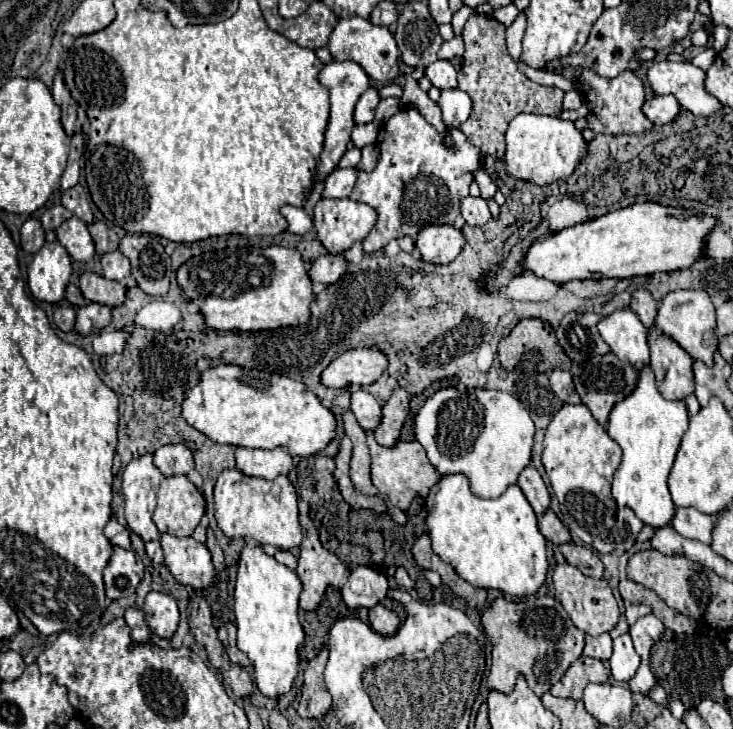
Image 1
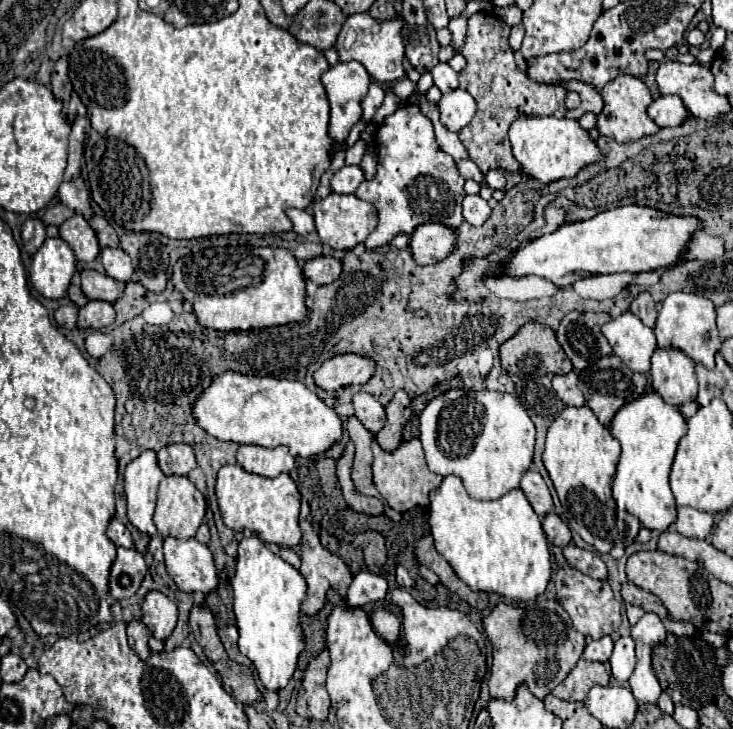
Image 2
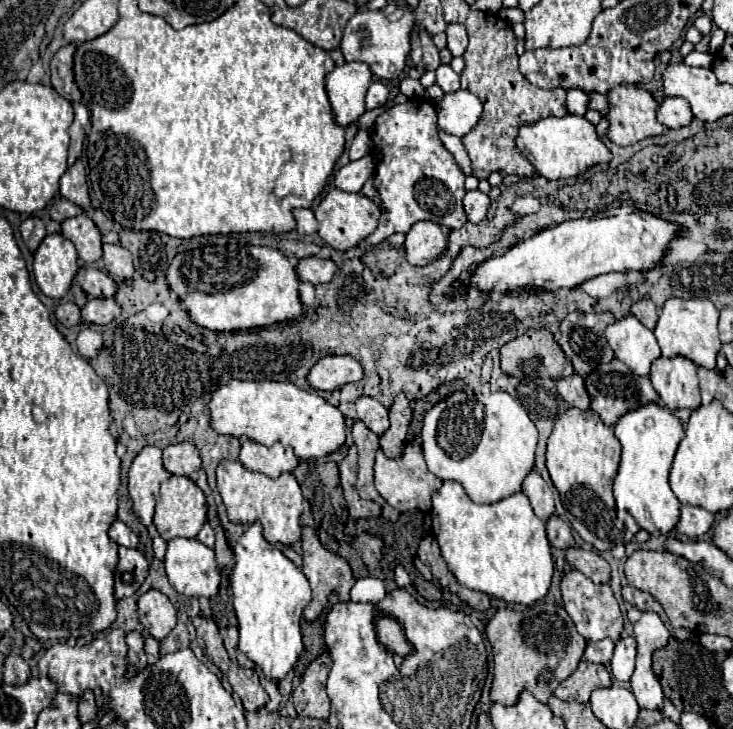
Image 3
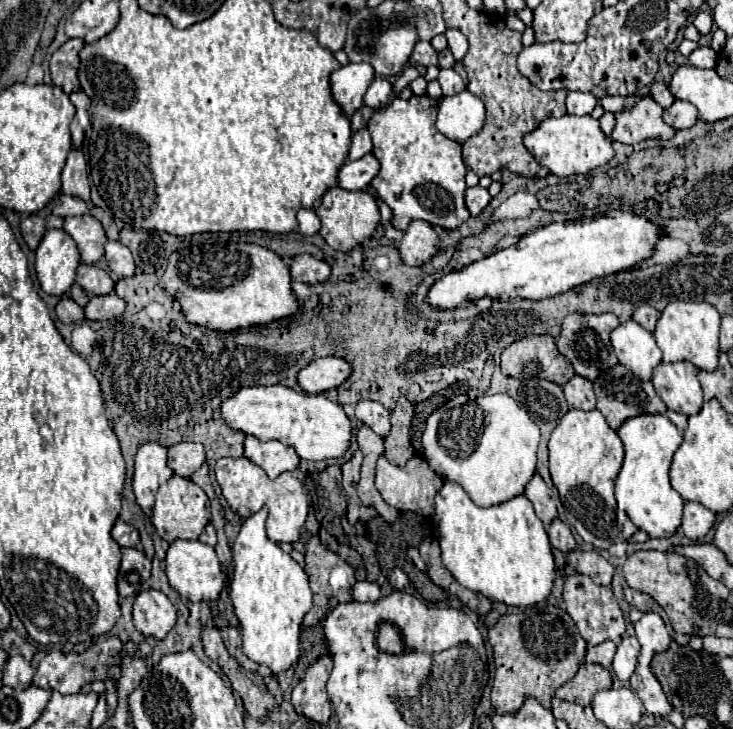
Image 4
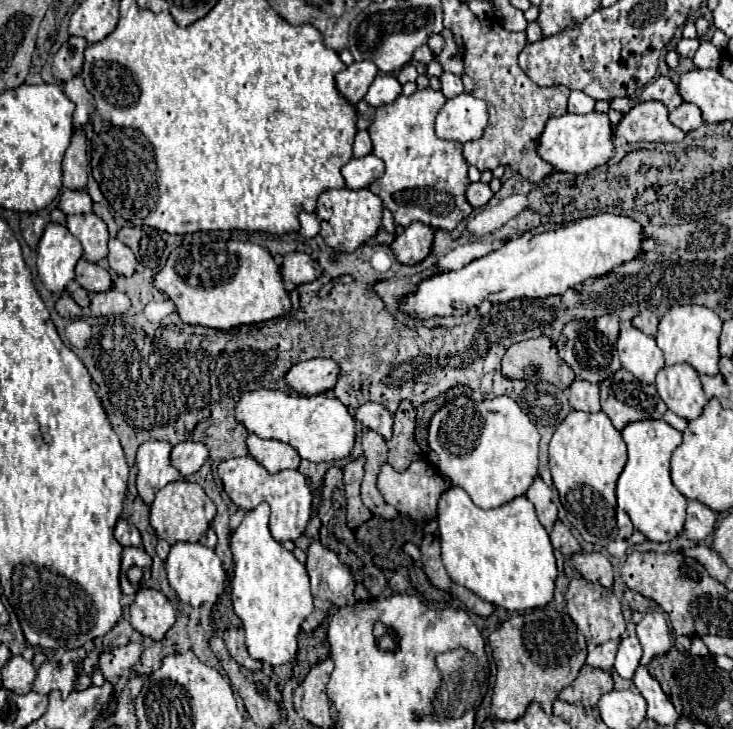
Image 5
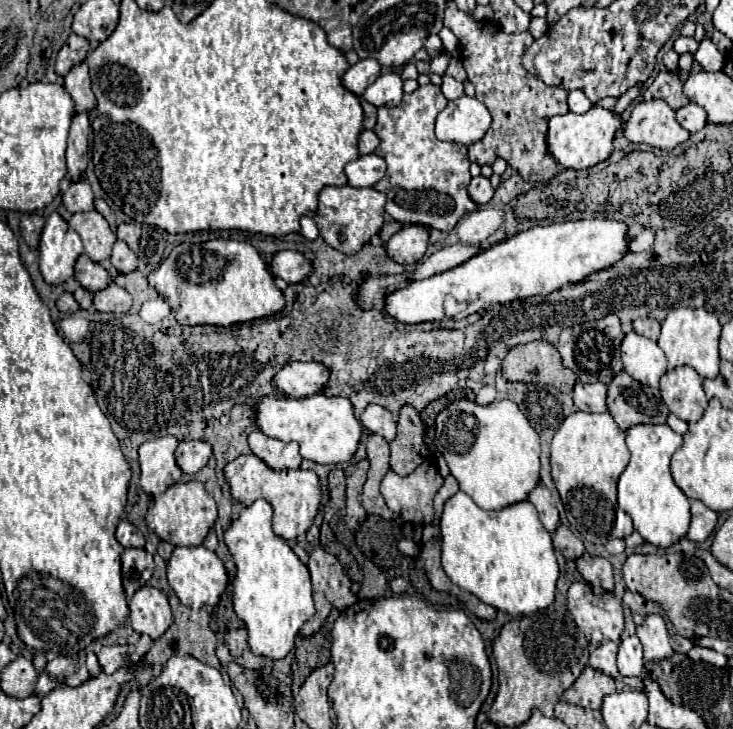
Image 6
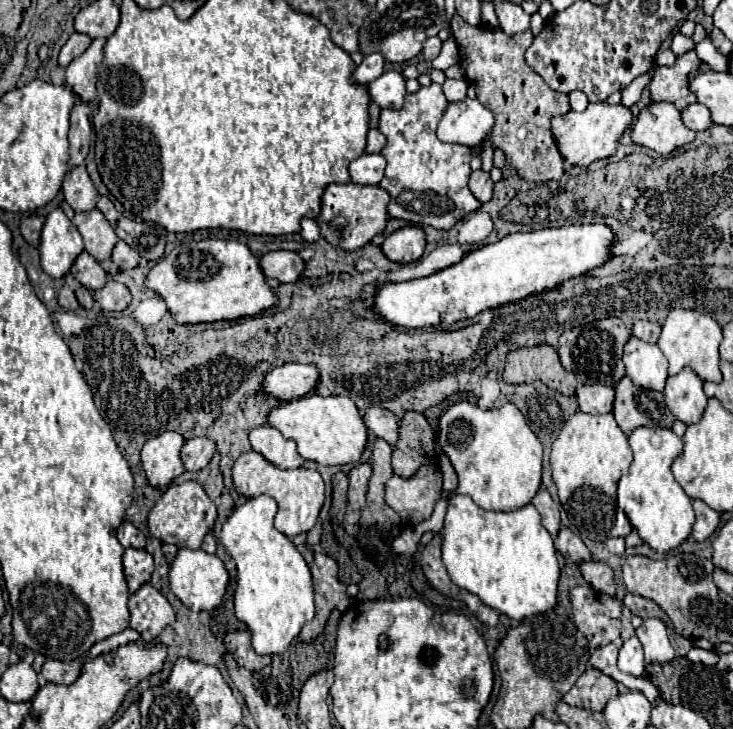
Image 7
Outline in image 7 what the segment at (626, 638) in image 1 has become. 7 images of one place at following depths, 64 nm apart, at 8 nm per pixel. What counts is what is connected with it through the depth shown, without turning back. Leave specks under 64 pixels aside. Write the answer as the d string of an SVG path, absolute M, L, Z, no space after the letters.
M636 636L624 640L624 646L620 648L620 656L618 656L618 668L626 674L632 674L632 676L642 676L644 674L642 644Z

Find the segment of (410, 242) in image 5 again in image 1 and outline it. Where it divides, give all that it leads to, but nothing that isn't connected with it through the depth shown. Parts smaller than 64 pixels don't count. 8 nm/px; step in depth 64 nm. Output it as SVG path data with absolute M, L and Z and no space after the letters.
M436 224L422 228L416 236L416 250L420 258L430 264L452 262L464 246L464 236L460 230L448 224Z

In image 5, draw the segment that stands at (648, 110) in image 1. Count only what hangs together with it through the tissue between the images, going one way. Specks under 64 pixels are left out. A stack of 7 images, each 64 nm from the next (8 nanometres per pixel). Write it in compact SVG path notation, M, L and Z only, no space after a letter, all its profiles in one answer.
M684 102L674 112L670 112L670 122L676 124L678 128L682 128L684 132L692 132L700 124L704 124L700 108L696 108L696 104L688 104L688 102Z

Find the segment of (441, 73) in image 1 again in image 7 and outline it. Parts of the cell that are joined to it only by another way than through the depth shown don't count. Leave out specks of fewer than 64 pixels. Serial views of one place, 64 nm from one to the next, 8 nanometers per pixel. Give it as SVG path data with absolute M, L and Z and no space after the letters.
M460 78L460 80L446 80L444 82L444 94L448 98L448 102L460 102L466 98L468 92L468 80Z

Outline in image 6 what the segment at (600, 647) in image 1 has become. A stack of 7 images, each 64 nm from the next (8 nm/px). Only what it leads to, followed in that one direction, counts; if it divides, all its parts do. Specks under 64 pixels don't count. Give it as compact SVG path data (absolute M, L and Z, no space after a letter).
M606 642L606 644L600 644L592 654L590 654L590 660L588 664L612 678L622 678L622 674L618 672L616 668L616 652L618 652L618 644L616 642Z

